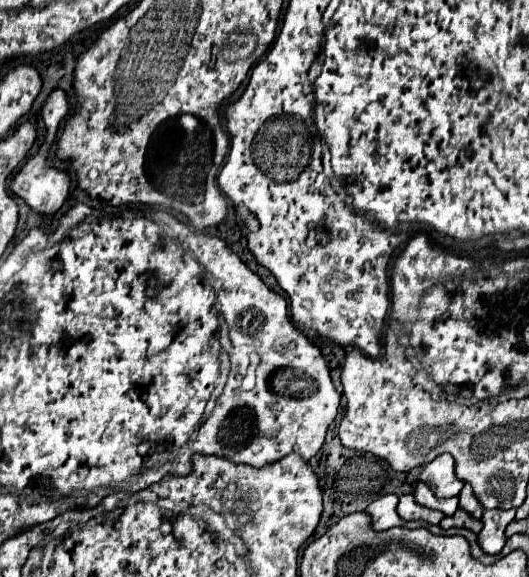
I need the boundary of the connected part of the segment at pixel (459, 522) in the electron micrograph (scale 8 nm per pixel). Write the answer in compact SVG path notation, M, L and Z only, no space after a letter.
M458 508L454 516L442 518L440 528L444 528L444 530L448 530L448 528L468 528L474 534L478 534L482 530L482 522L476 520L476 518L470 518L470 514L466 514L462 508Z

